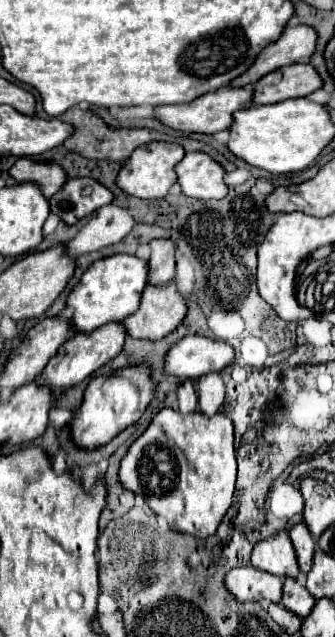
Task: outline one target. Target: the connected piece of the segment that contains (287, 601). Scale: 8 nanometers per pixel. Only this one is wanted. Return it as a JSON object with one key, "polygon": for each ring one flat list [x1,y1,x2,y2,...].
{"polygon":[[286,578,286,580,284,580,284,596,282,596,282,604,284,604,290,612,294,612,294,614,306,618,306,616,310,614,310,610,314,608,316,600,310,598,310,592,308,592,306,586,302,584,302,580]]}

